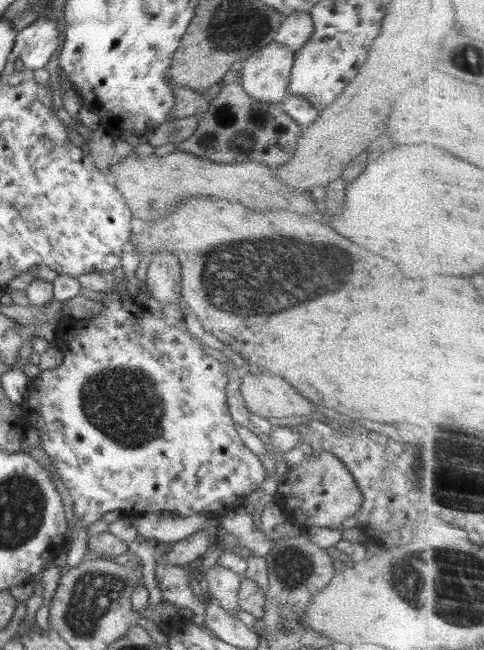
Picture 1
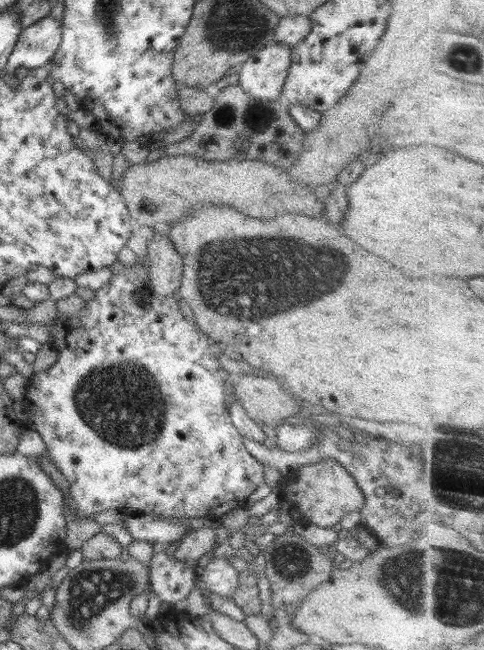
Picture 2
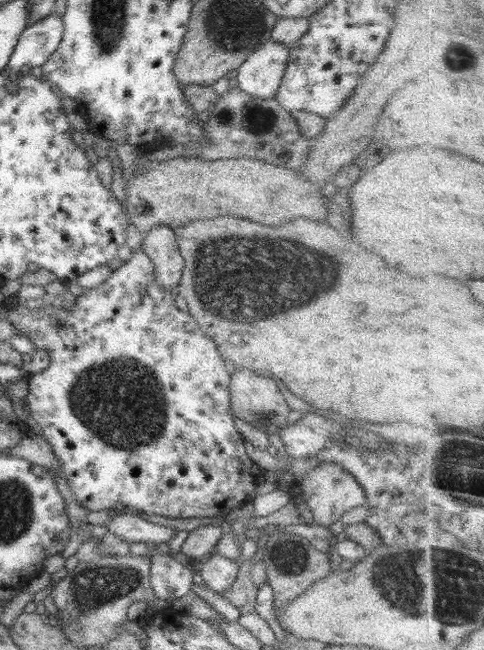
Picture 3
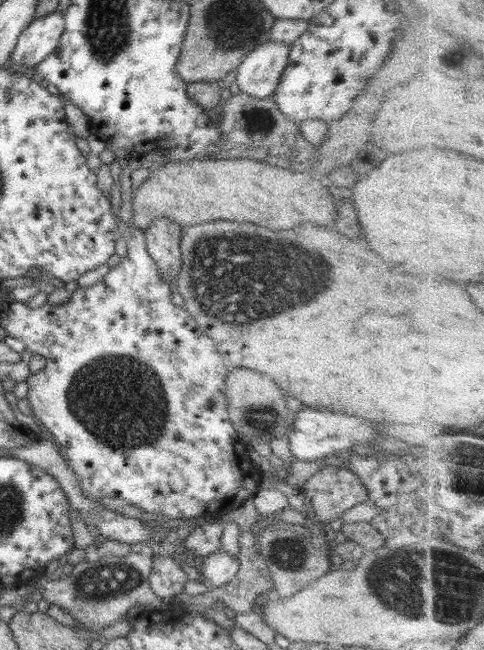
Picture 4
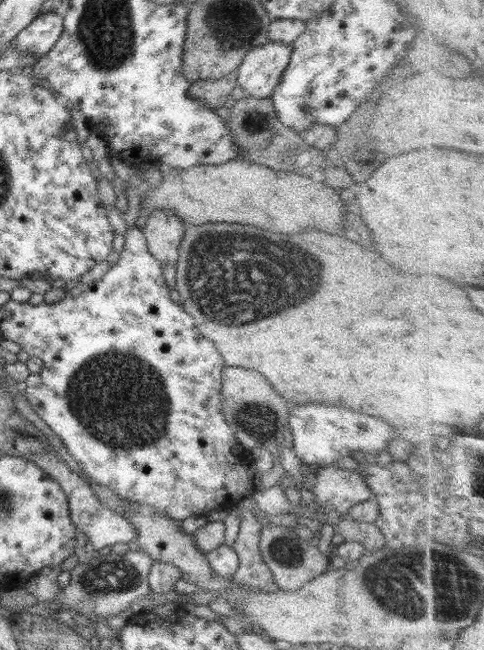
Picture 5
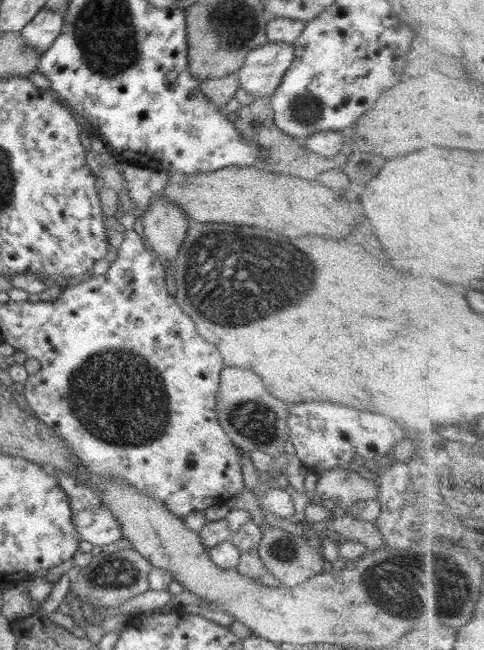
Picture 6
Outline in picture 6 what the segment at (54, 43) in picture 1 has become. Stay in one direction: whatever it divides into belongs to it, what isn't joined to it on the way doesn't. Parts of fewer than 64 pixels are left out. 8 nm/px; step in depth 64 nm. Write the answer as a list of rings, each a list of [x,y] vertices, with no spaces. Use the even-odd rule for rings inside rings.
[[[42,8],[20,31],[22,42],[42,54],[52,47],[56,37],[61,34],[63,22],[59,12]]]

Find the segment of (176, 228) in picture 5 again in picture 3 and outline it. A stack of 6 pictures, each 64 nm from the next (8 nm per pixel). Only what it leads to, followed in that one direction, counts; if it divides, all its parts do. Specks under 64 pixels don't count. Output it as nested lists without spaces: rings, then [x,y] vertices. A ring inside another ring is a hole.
[[[156,225],[143,238],[143,251],[152,261],[156,282],[162,290],[172,291],[180,282],[184,259],[180,254],[175,230],[168,225]]]

